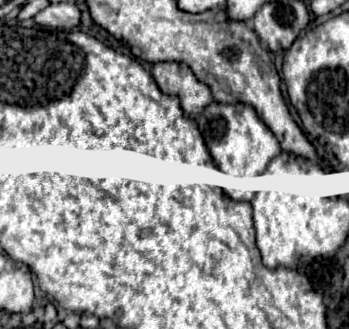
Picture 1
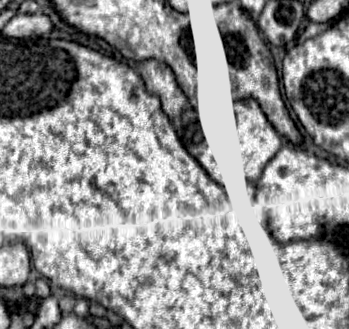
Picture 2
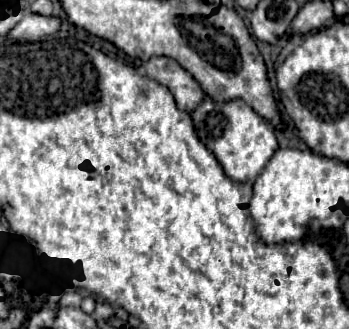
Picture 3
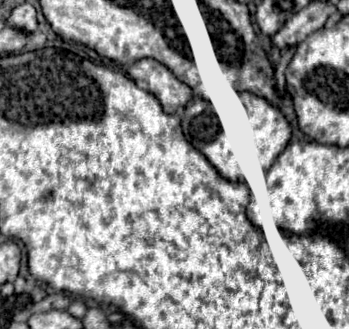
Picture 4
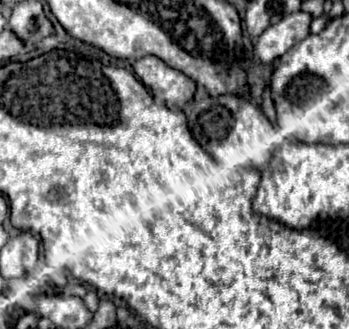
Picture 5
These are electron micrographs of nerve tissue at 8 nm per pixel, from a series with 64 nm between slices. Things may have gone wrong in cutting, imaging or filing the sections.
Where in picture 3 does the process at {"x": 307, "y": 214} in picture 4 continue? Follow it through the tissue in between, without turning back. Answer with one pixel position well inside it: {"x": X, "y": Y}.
{"x": 300, "y": 192}

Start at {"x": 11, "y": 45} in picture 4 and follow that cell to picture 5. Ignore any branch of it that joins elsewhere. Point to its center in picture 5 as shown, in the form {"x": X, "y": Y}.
{"x": 0, "y": 49}

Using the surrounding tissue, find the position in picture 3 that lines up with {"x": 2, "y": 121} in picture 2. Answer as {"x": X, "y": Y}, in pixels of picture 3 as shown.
{"x": 16, "y": 118}

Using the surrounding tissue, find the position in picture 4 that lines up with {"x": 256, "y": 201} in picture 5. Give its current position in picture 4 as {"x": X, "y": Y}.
{"x": 248, "y": 206}

